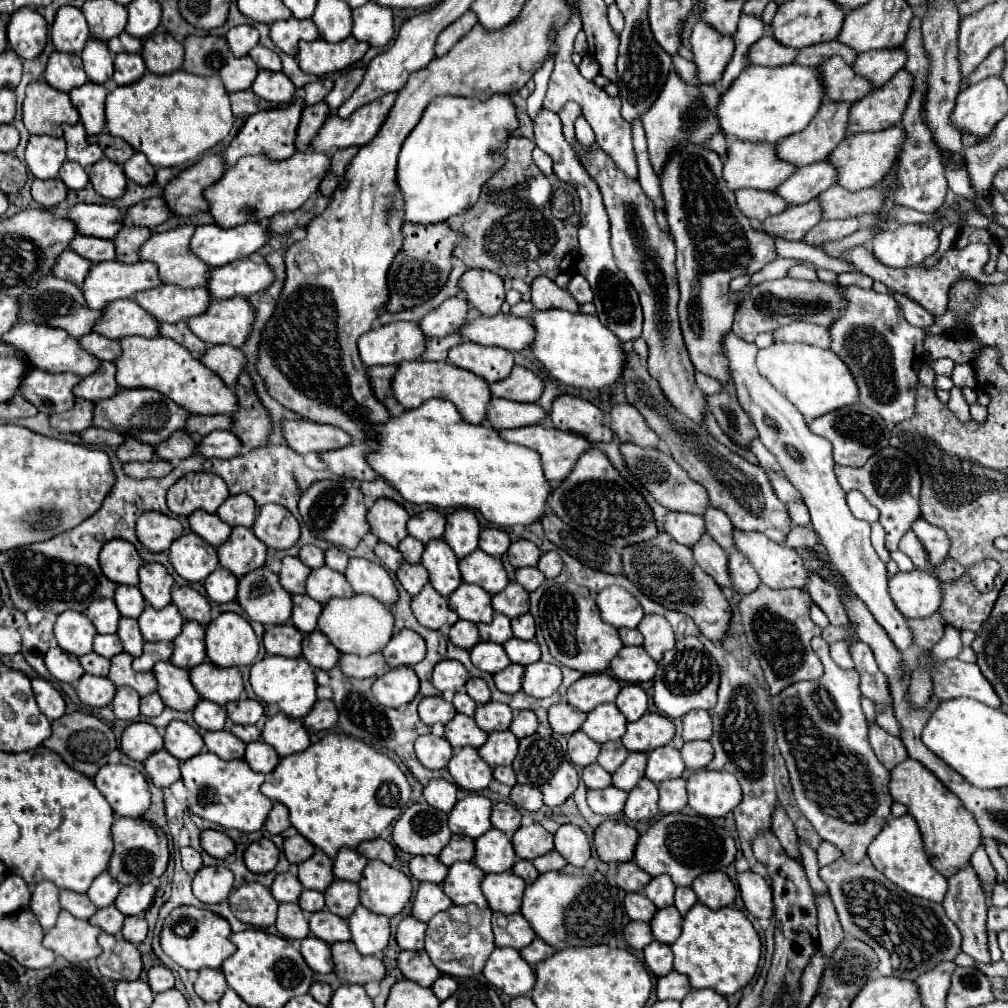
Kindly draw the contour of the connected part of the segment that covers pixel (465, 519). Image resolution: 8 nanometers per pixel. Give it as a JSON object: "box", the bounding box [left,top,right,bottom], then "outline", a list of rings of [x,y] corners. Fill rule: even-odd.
{"box":[444,509,480,559],"outline":[[[458,509],[446,517],[444,541],[450,545],[450,549],[458,559],[478,549],[478,535],[480,535],[480,525],[474,511]]]}

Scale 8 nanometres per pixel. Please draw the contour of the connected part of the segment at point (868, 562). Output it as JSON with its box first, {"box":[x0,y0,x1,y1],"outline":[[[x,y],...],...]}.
{"box":[724,333,914,651],"outline":[[[730,333],[724,339],[724,351],[730,359],[730,375],[734,377],[742,409],[752,417],[760,441],[778,459],[778,465],[786,473],[788,481],[802,493],[804,503],[810,509],[812,527],[820,537],[824,549],[828,551],[834,567],[840,571],[848,587],[866,603],[876,621],[886,629],[892,643],[900,651],[906,651],[914,645],[914,635],[906,625],[906,617],[902,617],[888,593],[886,565],[880,561],[878,553],[874,553],[874,547],[870,543],[870,525],[866,521],[856,519],[846,505],[846,493],[838,485],[838,479],[834,475],[832,445],[826,439],[814,435],[806,425],[802,413],[798,413],[798,409],[794,409],[794,405],[790,405],[790,401],[786,401],[786,397],[782,397],[782,393],[778,393],[770,385],[770,381],[766,381],[758,373],[758,347],[754,343],[746,343],[734,333]]]}

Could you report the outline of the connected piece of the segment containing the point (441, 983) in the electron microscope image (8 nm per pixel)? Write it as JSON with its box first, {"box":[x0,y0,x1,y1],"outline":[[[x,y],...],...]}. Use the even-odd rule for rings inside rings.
{"box":[432,975,456,1001],"outline":[[[440,975],[438,977],[438,981],[434,981],[434,985],[432,985],[432,991],[434,991],[434,995],[440,999],[440,1001],[446,1001],[454,991],[456,991],[456,981],[452,979],[452,977],[448,977],[448,975]]]}

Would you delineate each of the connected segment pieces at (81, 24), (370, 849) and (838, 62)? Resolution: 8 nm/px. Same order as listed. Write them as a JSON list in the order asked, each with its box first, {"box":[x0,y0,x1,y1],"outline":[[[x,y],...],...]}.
[{"box":[50,7,90,55],"outline":[[[60,7],[50,37],[56,51],[80,55],[90,37],[84,13],[76,7]]]},{"box":[356,837,396,865],"outline":[[[382,837],[360,843],[356,851],[362,853],[364,857],[368,857],[368,859],[380,859],[380,861],[384,861],[384,863],[388,863],[388,865],[392,865],[392,861],[394,861],[394,857],[396,857],[394,847],[392,847],[386,839],[382,839]]]},{"box":[822,57,870,101],"outline":[[[830,57],[830,61],[824,61],[822,65],[822,81],[826,85],[826,95],[832,101],[858,101],[866,93],[870,93],[870,85],[854,73],[852,65],[846,65],[842,57]]]}]

